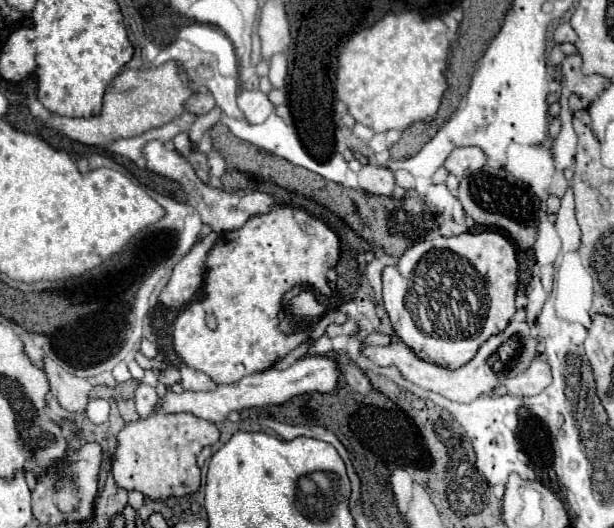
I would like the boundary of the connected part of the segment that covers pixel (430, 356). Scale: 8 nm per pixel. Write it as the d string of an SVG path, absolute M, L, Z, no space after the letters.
M497 231L463 233L457 237L433 237L409 247L397 265L383 271L383 307L389 315L395 335L413 353L439 367L455 369L471 361L477 349L491 337L501 333L515 315L517 291L517 259L507 237Z

